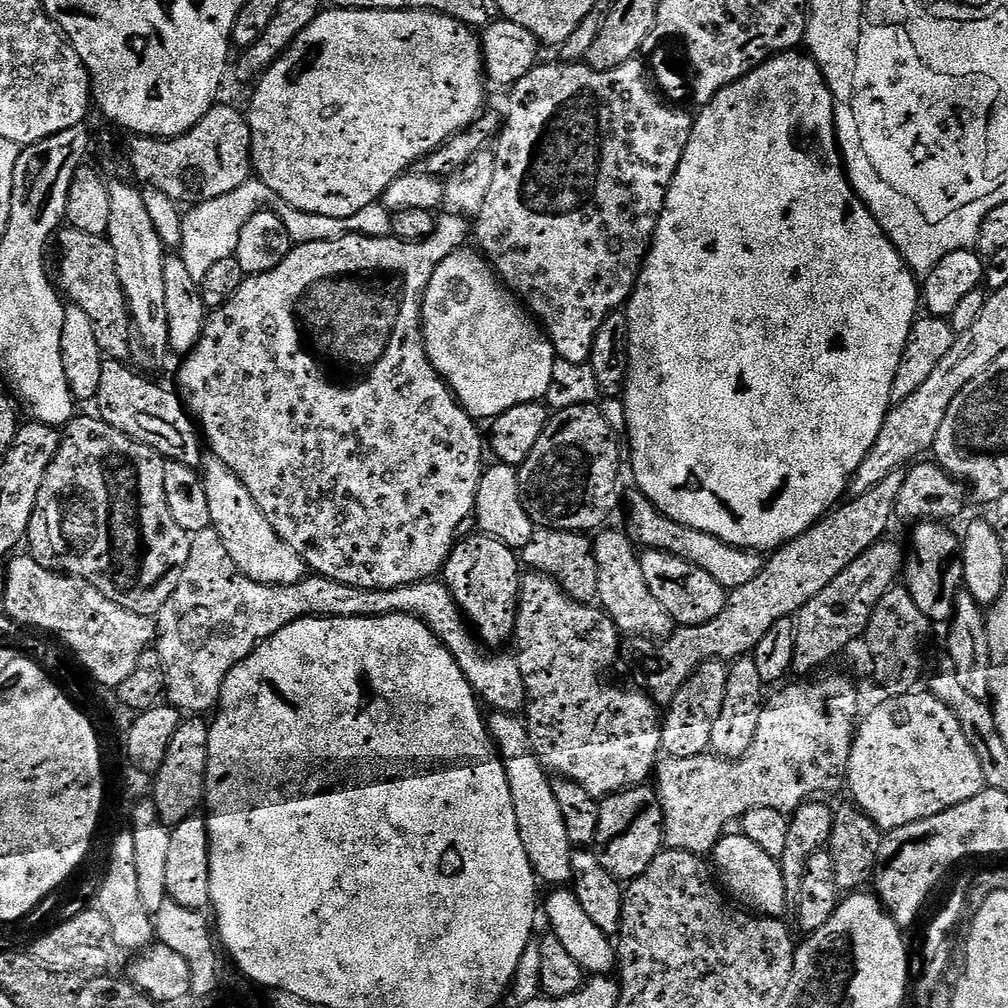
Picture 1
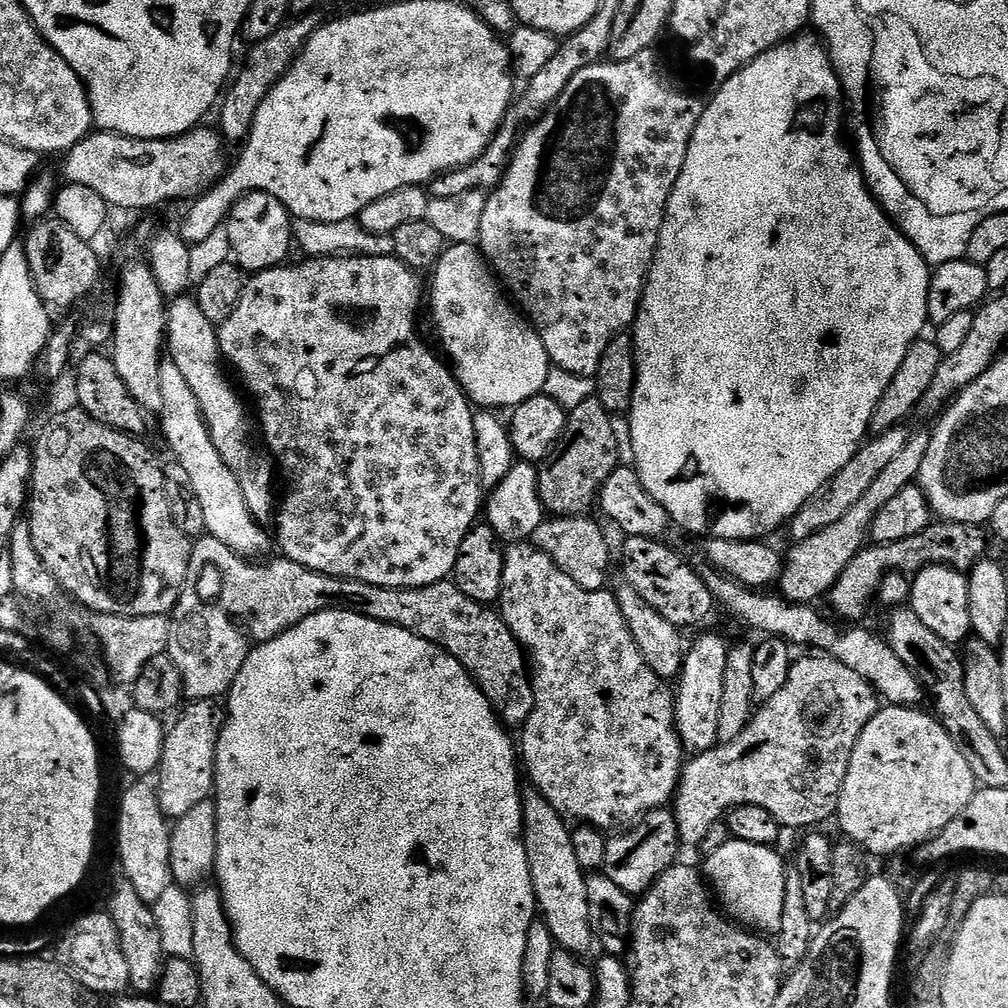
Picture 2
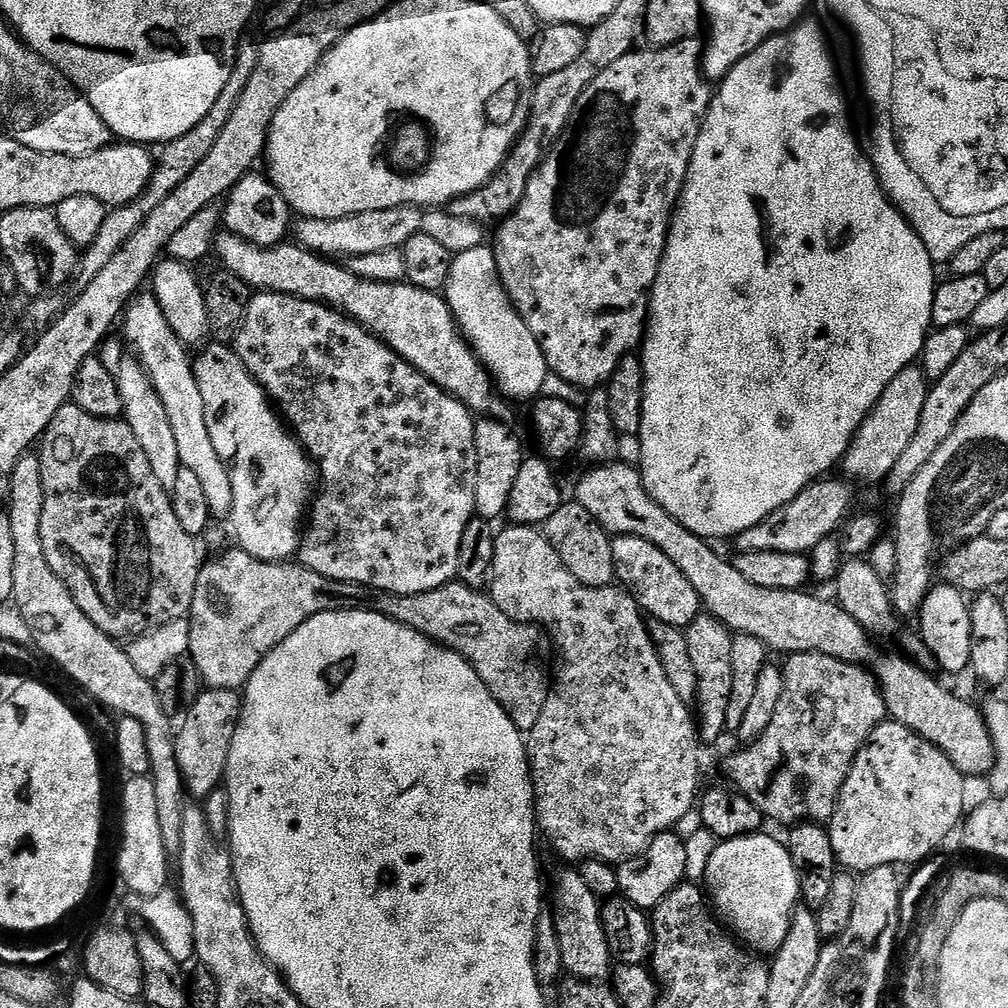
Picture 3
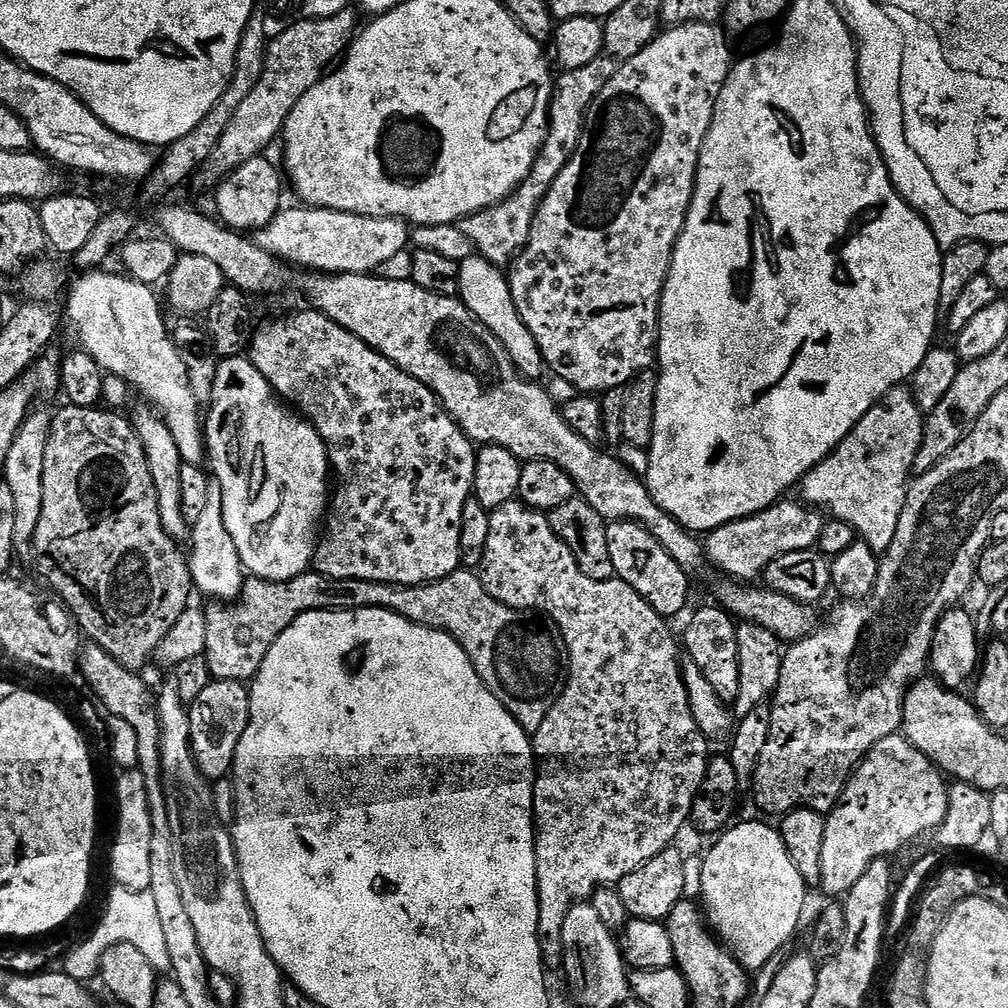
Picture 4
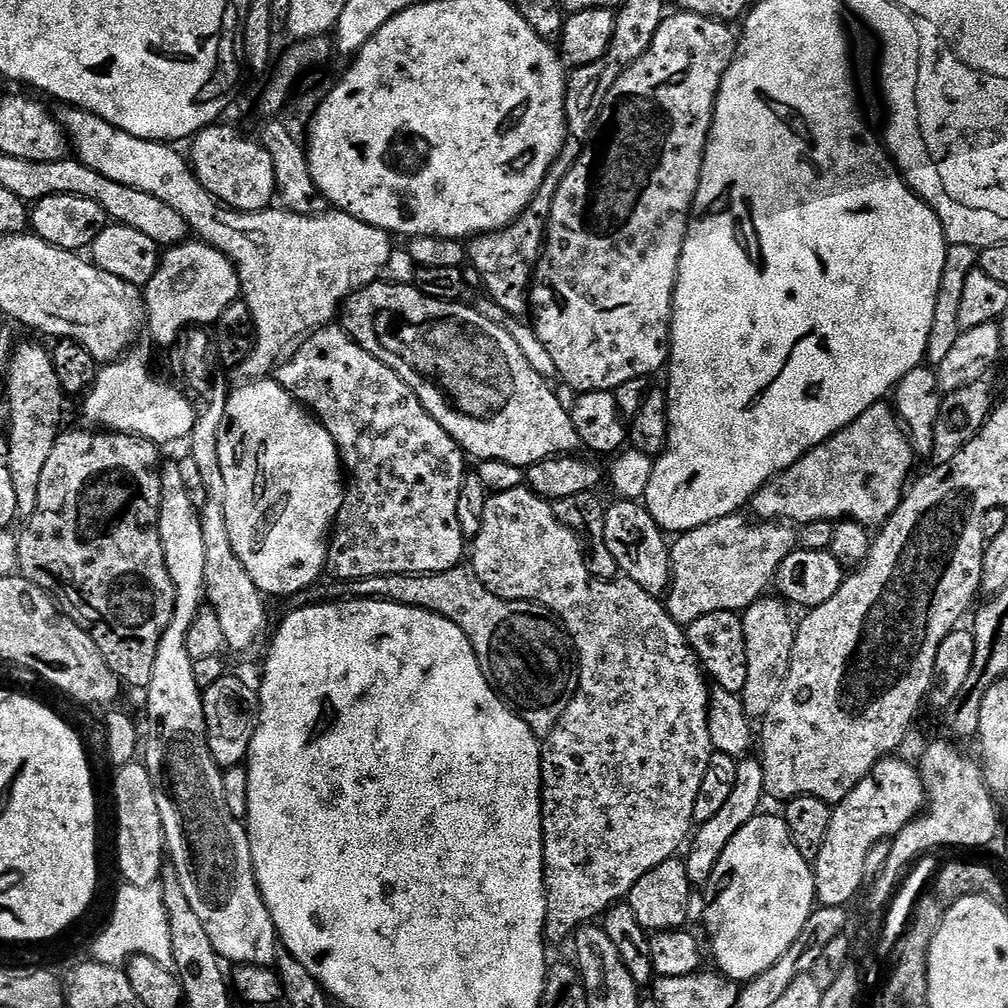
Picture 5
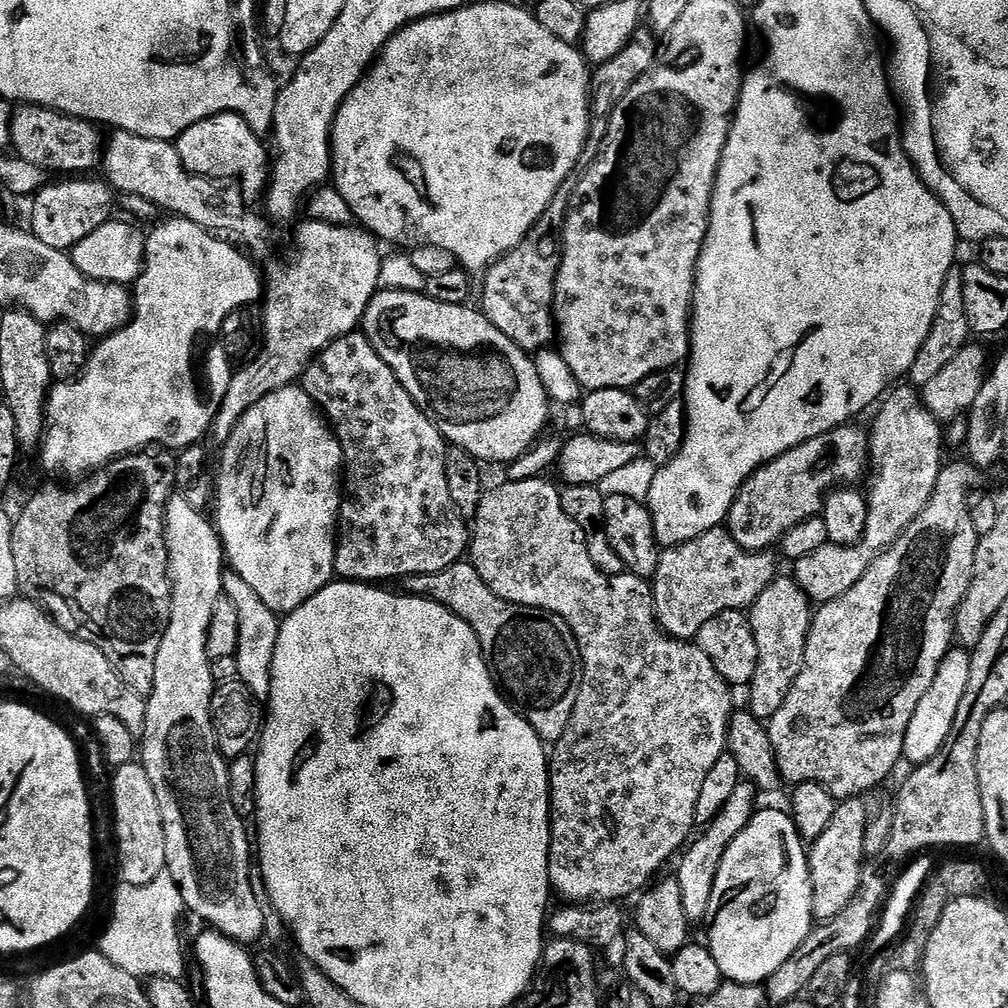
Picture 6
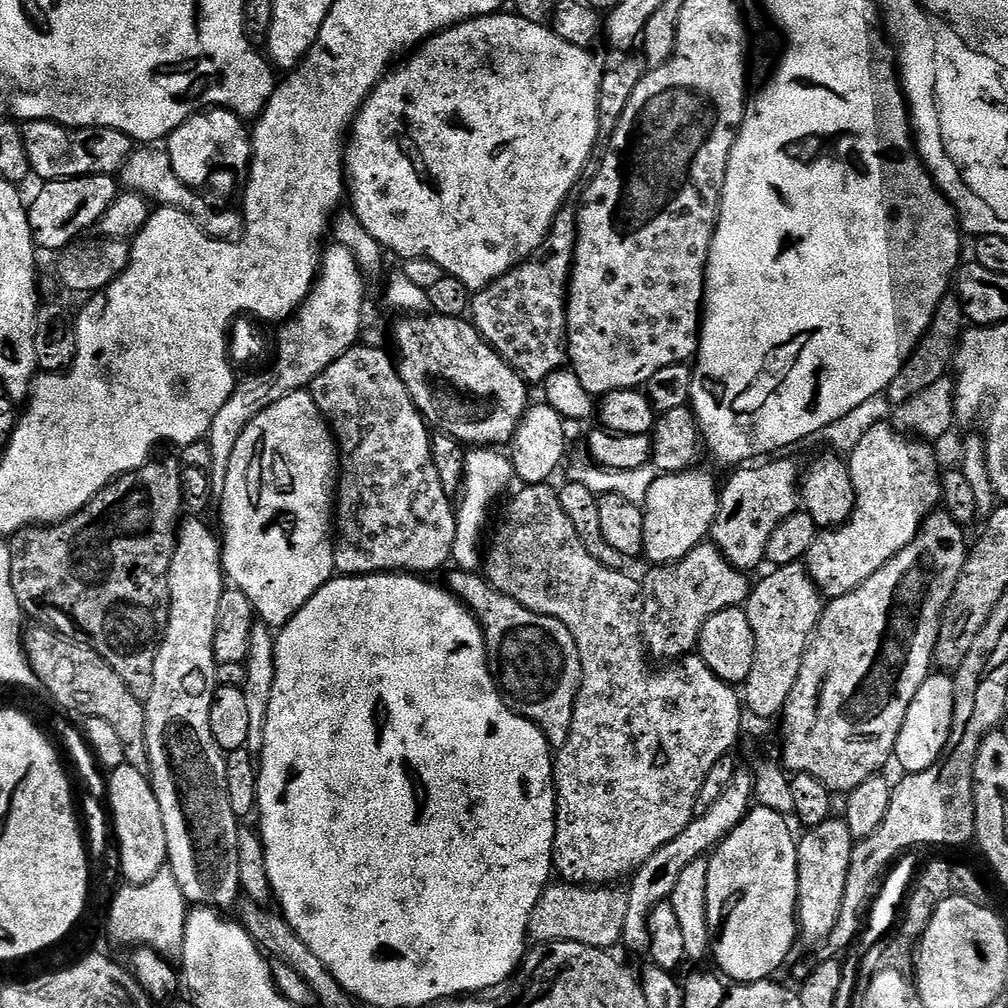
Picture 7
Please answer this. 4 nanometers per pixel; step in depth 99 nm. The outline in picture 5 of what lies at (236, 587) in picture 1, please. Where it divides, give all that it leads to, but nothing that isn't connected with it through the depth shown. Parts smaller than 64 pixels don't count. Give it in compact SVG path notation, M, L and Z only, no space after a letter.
M457 566L445 572L421 572L415 576L375 576L353 580L347 588L347 595L358 600L385 600L402 606L421 608L454 622L454 626L458 626L458 630L462 630L462 634L470 638L470 646L474 646L474 654L482 666L482 674L486 674L486 682L490 682L501 700L511 707L518 718L522 718L522 722L526 722L526 726L530 726L537 737L544 738L553 732L566 706L570 706L578 683L578 657L563 624L546 606L531 604L529 600L500 599L490 590L486 590L486 586L470 566Z

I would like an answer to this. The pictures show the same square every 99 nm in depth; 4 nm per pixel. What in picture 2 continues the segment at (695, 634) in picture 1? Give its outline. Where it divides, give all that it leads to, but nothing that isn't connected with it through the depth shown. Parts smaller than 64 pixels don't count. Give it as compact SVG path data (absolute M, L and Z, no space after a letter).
M913 431L908 437L906 446L898 453L898 458L890 462L890 466L878 474L878 482L866 490L862 502L856 503L846 514L846 518L838 518L834 526L826 526L826 530L818 530L818 534L810 534L810 538L795 541L792 549L786 552L784 569L778 581L778 592L783 599L794 604L812 604L816 599L827 597L833 586L838 582L842 570L850 566L860 549L865 547L869 539L871 524L875 515L882 510L886 502L892 501L906 487L917 483L922 470L922 458L926 458L926 450L930 446L930 435L927 431Z

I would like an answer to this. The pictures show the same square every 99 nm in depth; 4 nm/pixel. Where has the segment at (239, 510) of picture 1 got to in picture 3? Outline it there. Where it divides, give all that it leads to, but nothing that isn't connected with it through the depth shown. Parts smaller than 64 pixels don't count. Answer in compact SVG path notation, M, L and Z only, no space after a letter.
M151 294L137 295L125 307L122 328L123 324L124 336L136 351L133 352L135 359L148 372L158 398L162 398L162 406L166 406L166 418L170 418L170 426L174 430L174 443L178 446L182 467L192 470L201 483L201 494L206 498L209 513L213 517L227 517L232 510L230 474L226 474L226 466L214 451L214 442L210 442L210 433L206 430L206 410L202 410L202 394L198 390L190 356L188 360L189 349L175 336Z

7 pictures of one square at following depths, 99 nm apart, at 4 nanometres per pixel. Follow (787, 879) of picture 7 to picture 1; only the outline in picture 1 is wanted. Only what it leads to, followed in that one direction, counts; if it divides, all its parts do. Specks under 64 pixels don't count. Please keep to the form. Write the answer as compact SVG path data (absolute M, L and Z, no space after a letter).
M743 834L731 835L721 836L710 853L719 883L726 889L727 895L745 909L765 916L783 917L784 907L789 907L790 902L786 898L783 871L779 863L773 856L766 854L766 850L761 850L754 842L750 842L750 838Z

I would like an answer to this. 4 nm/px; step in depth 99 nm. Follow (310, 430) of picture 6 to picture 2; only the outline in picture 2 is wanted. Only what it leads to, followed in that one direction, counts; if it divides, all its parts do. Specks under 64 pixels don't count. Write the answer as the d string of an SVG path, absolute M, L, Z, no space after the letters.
M192 294L175 297L167 305L167 309L166 352L170 362L178 366L178 371L185 376L190 390L194 390L194 398L198 398L198 406L204 415L204 423L208 426L210 438L218 454L222 454L222 462L226 462L226 466L230 466L230 470L238 478L242 486L242 498L246 498L250 514L257 522L271 521L274 516L274 500L272 504L274 464L267 455L256 456L255 446L248 441L248 435L252 432L251 426L248 425L248 412L240 401L241 393L239 391L236 393L232 389L231 382L224 377L225 365L220 355L217 325L212 324L210 318L206 318L206 314L202 314L195 295Z

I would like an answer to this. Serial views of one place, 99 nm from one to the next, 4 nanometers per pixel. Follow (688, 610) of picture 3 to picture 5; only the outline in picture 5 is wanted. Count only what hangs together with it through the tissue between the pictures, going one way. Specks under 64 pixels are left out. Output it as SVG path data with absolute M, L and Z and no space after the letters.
M617 499L615 503L609 503L604 513L606 546L610 554L614 554L614 562L618 562L620 572L642 586L642 590L654 597L663 597L672 582L672 557L665 533L654 522L643 503L622 499Z

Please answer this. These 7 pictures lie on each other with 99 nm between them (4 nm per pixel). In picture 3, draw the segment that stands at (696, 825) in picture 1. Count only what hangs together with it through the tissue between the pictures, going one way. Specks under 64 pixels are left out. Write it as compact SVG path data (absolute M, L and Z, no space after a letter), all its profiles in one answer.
M798 652L789 655L787 660L788 664L783 665L782 702L774 710L774 720L761 736L725 762L724 772L728 775L727 783L750 798L769 821L777 820L787 826L797 822L828 822L860 747L868 741L877 724L883 724L886 719L883 694L867 667L816 652Z

